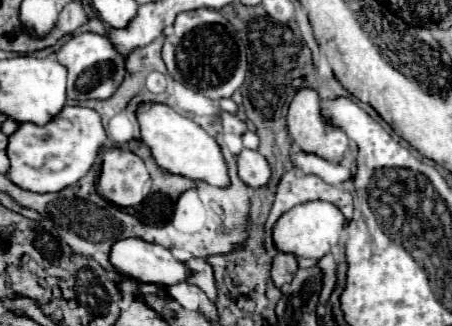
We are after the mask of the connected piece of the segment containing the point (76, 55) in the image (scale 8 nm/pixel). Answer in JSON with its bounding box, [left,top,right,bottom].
[59,33,127,101]

